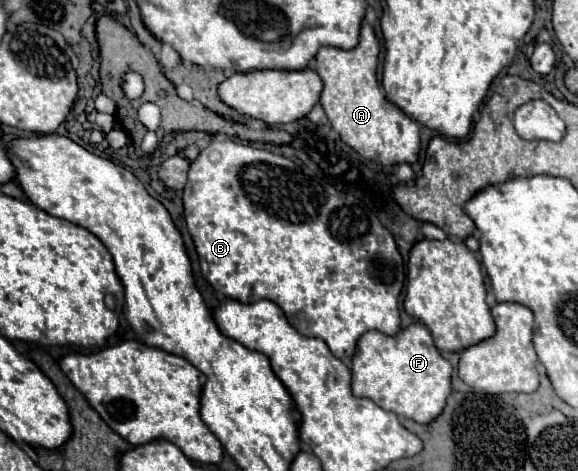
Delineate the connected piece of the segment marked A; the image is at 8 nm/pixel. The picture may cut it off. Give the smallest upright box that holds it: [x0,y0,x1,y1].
[315,21,421,165]

